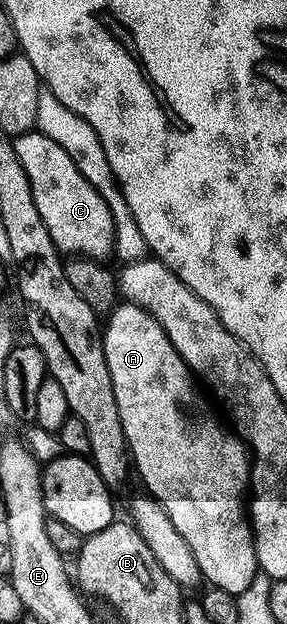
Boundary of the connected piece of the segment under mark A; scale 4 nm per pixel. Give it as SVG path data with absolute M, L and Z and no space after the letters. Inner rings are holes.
M119 302L109 312L101 328L102 352L116 393L116 409L124 425L124 437L133 470L142 478L147 492L161 503L172 517L172 525L180 529L180 537L188 541L202 570L202 578L211 587L219 587L237 597L252 584L258 569L254 528L250 526L244 496L250 481L250 456L246 444L233 430L221 427L214 419L202 419L202 395L190 366L176 353L162 323L143 307Z

